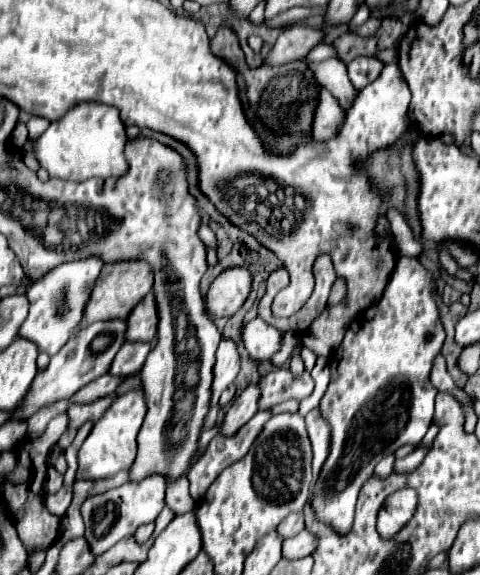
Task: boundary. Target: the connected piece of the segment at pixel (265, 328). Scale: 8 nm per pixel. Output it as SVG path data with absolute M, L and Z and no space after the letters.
M253 319L243 323L241 337L249 355L257 361L271 359L283 347L283 333L275 327L269 327L263 319Z

